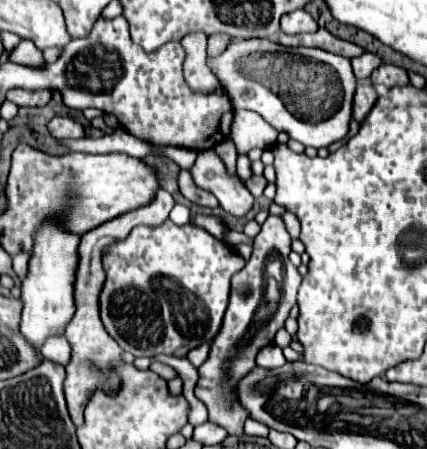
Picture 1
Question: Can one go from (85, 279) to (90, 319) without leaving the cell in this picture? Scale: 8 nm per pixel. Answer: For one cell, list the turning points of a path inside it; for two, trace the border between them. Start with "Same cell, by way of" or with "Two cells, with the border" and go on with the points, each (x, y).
Same cell, by way of (83, 291)

